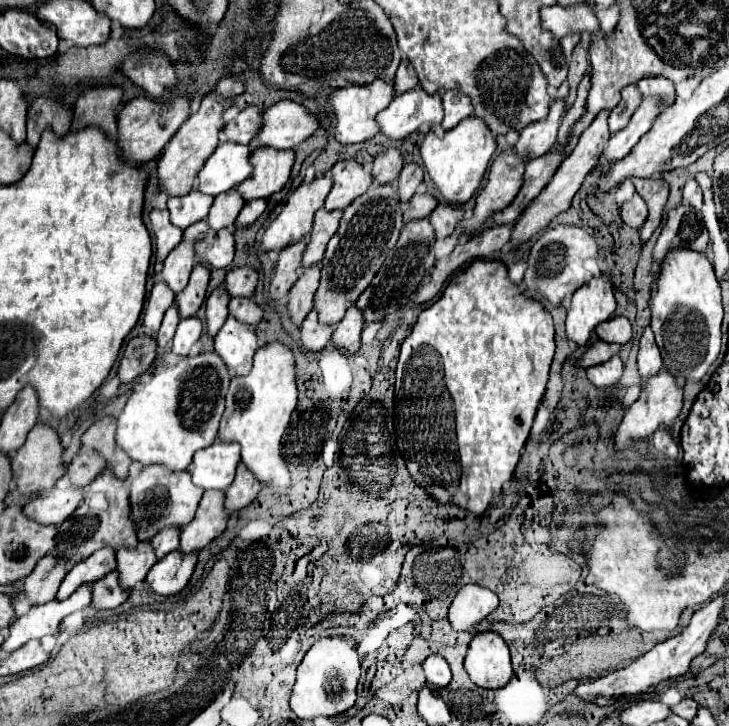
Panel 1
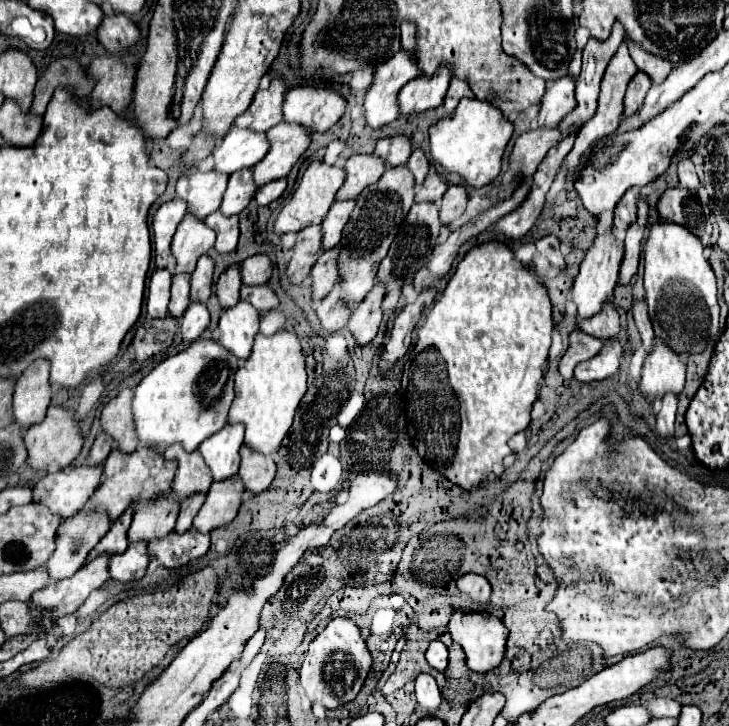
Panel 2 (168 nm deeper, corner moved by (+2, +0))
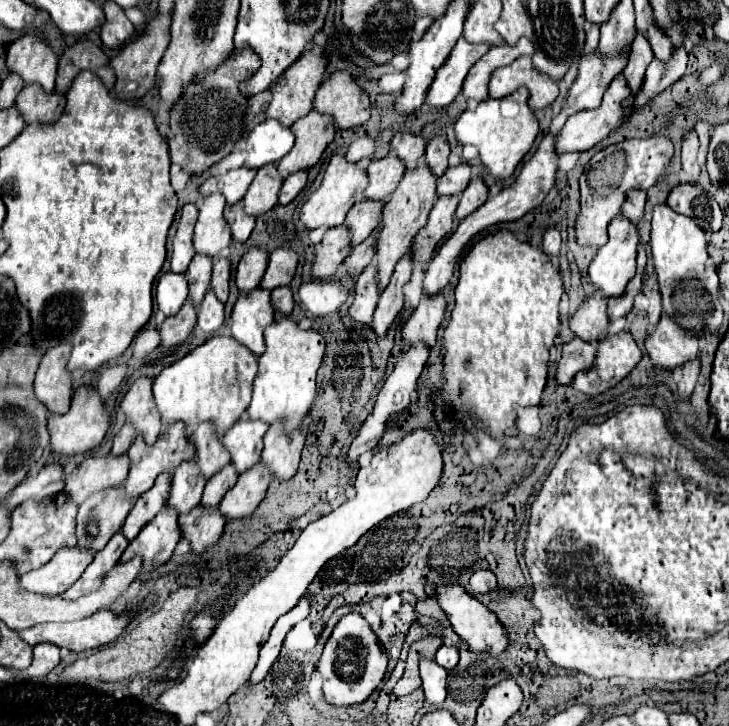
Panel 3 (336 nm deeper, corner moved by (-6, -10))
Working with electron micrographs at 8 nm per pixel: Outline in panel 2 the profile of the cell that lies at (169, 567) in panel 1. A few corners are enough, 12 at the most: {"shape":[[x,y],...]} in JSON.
{"shape":[[197,530],[151,542],[149,560],[177,570],[209,550]]}

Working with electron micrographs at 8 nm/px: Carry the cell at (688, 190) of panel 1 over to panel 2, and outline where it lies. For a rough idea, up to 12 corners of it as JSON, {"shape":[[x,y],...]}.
{"shape":[[681,160],[679,186],[697,192],[699,178],[691,160]]}

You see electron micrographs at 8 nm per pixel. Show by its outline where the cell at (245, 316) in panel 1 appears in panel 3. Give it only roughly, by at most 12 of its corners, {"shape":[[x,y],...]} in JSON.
{"shape":[[279,286],[271,300],[283,314],[295,306],[291,286]]}

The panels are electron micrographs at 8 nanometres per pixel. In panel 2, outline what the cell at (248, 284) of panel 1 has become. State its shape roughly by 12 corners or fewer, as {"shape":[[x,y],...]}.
{"shape":[[267,256],[241,262],[245,286],[259,286],[271,278]]}

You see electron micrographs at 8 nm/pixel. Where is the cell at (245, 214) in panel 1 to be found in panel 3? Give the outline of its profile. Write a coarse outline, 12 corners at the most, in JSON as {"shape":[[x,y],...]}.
{"shape":[[307,170],[293,172],[281,188],[279,204],[289,202],[307,184]]}

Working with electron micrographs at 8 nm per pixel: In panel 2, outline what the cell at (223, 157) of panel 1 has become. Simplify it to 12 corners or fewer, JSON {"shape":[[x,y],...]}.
{"shape":[[233,126],[213,170],[233,174],[267,154],[265,134]]}

